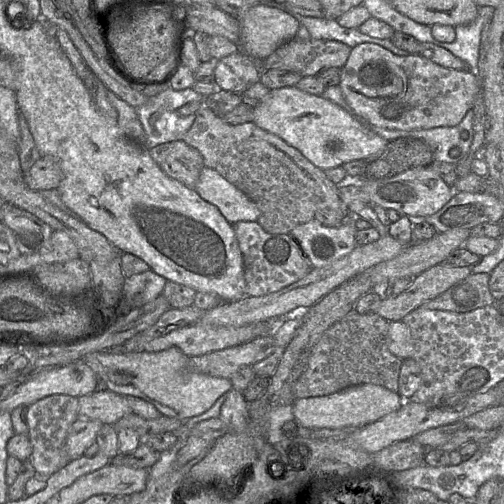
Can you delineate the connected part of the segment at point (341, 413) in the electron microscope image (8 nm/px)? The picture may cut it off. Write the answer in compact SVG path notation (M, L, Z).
M359 384L328 395L297 398L292 407L297 423L311 429L359 428L398 410L403 402L398 392L380 385Z

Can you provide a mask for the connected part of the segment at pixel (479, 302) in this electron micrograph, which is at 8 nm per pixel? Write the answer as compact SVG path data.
M471 273L419 308L466 313L495 302L489 290L489 274Z

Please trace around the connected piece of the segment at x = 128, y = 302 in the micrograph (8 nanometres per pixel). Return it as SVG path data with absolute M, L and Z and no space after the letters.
M148 270L126 277L119 303L120 316L129 309L141 307L162 295L167 279Z

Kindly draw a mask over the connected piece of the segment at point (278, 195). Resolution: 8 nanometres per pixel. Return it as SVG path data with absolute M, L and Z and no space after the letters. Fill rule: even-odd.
M200 106L183 141L201 153L205 166L216 170L257 205L260 211L257 221L268 233L290 233L297 225L314 219L315 213L319 210L331 209L343 216L348 213L346 205L339 197L338 186L328 179L324 170L316 167L280 137L259 128L253 122L229 124L215 114L211 108Z

